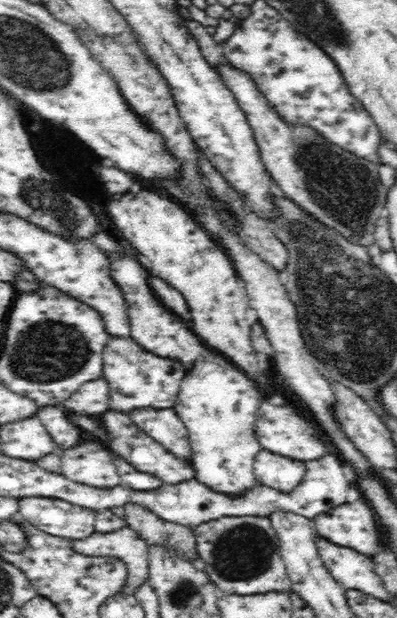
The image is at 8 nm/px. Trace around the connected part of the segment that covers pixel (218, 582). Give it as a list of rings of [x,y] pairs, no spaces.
[[[221,517],[192,528],[201,568],[222,595],[291,592],[292,583],[279,551],[279,538],[268,517]]]

